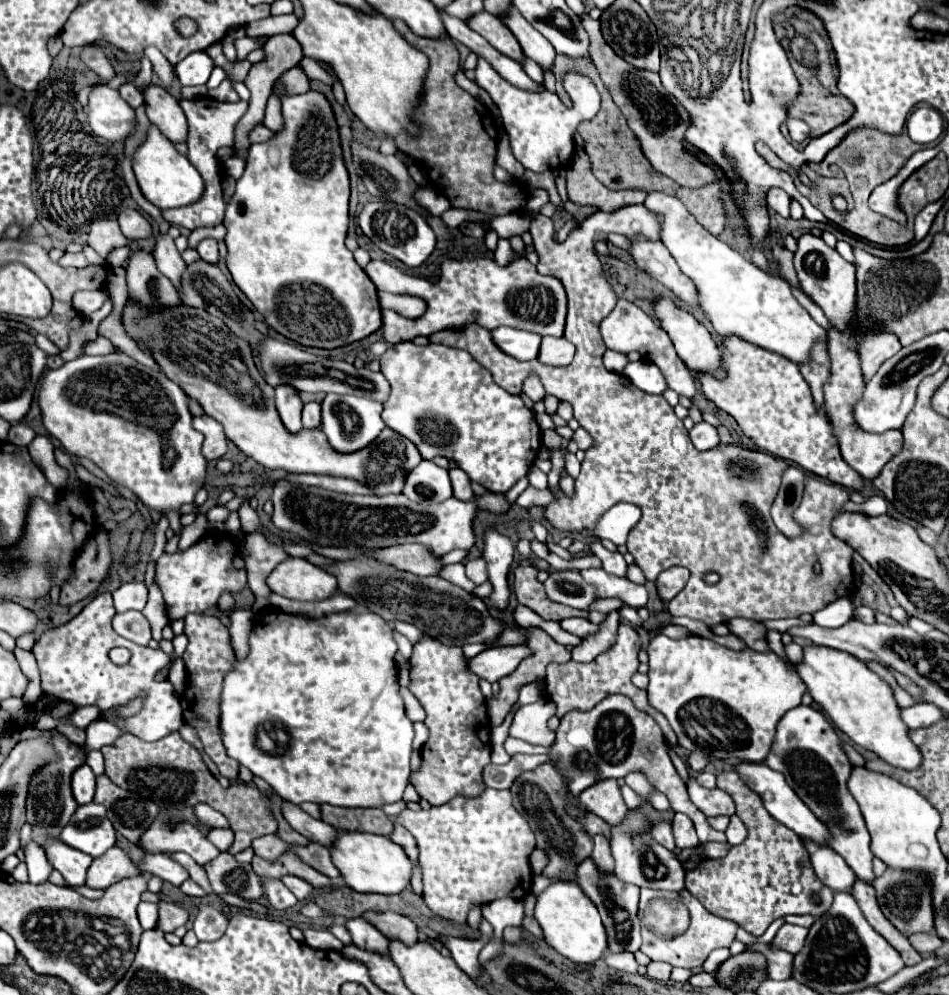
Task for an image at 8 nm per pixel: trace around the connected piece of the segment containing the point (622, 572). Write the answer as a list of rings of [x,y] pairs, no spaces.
[[[592,539],[590,547],[592,547],[594,555],[598,555],[598,557],[602,559],[602,567],[604,567],[604,571],[614,573],[614,575],[618,575],[618,577],[626,577],[628,563],[624,561],[624,557],[622,557],[618,551],[614,551],[614,553],[606,551],[606,549],[600,545],[600,539]]]

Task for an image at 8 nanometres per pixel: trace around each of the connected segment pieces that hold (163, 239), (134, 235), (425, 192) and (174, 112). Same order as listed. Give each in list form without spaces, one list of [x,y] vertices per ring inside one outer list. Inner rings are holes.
[[[158,233],[154,235],[154,259],[156,259],[156,265],[158,269],[172,281],[174,287],[180,287],[180,277],[186,269],[186,263],[182,261],[176,245],[174,245],[174,239],[166,233]]]
[[[126,209],[118,215],[118,223],[122,233],[128,239],[146,239],[152,237],[152,227],[146,221],[146,217],[142,213],[138,213],[136,209]]]
[[[420,185],[420,187],[418,187],[418,203],[420,203],[426,211],[430,211],[430,215],[434,215],[434,217],[438,217],[438,215],[442,215],[446,209],[450,209],[450,203],[446,201],[446,197],[444,197],[442,193],[426,187],[426,185]]]
[[[154,83],[144,85],[142,95],[150,123],[154,123],[172,143],[184,143],[188,135],[188,123],[178,99]]]

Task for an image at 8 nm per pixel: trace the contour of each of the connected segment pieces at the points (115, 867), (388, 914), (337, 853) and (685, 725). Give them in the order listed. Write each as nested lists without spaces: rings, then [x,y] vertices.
[[[112,847],[108,849],[104,855],[96,857],[88,869],[88,877],[86,877],[86,885],[92,889],[108,889],[110,885],[118,883],[120,879],[132,877],[140,873],[132,859],[120,849],[120,847]]]
[[[370,911],[362,915],[364,919],[368,919],[372,925],[376,925],[382,933],[386,933],[388,939],[398,939],[404,941],[406,945],[412,945],[418,941],[418,927],[412,919],[394,913],[394,911]]]
[[[338,829],[330,855],[332,855],[332,863],[340,869],[344,881],[358,893],[396,895],[396,893],[402,893],[402,889],[410,885],[412,861],[406,857],[404,849],[400,849],[396,843],[392,843],[384,835],[344,833],[342,829]]]
[[[658,635],[650,641],[646,651],[650,659],[650,683],[646,687],[650,707],[660,711],[668,719],[670,727],[678,735],[680,747],[688,751],[700,751],[722,761],[764,761],[770,751],[778,721],[788,709],[798,707],[802,703],[802,695],[806,693],[806,685],[800,681],[798,673],[790,669],[788,663],[774,651],[758,653],[748,647],[734,651],[698,635],[690,635],[686,639],[670,639],[666,635]]]

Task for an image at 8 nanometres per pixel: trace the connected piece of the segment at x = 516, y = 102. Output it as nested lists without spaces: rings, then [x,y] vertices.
[[[478,57],[478,65],[474,71],[476,71],[476,85],[482,87],[500,109],[504,129],[510,137],[512,155],[516,157],[518,163],[522,163],[524,169],[534,173],[556,171],[560,165],[564,167],[574,153],[574,131],[578,123],[592,119],[600,109],[600,93],[596,85],[590,81],[590,77],[576,71],[564,75],[564,89],[573,101],[572,108],[566,107],[558,99],[558,95],[548,91],[546,87],[540,87],[538,91],[526,91],[518,89],[516,85],[510,85],[494,71],[494,67],[484,57]]]

